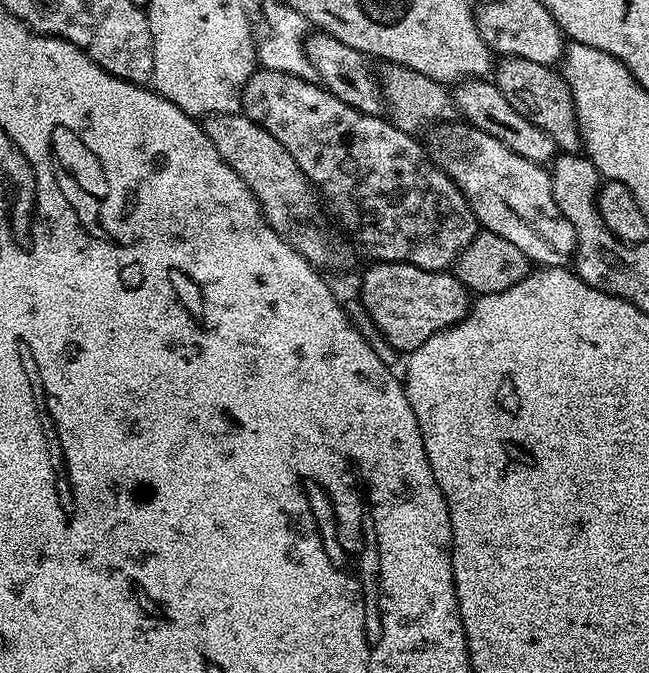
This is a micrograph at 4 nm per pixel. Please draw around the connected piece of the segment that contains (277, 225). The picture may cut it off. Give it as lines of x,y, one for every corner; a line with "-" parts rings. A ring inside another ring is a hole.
240,112
203,117
202,127
210,142
214,142
214,150
218,150
230,170
234,170
234,174
238,174
238,178
246,182
246,186
260,204
268,225
290,247
298,250
302,258
309,260
313,268
344,268
351,262
349,241
344,241
328,225
317,189
309,182
308,175
301,170
298,162
290,158
286,146
282,146
282,142
274,138
274,134
270,134
261,124
255,124
249,116

